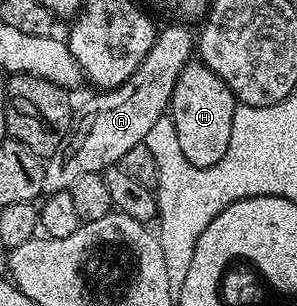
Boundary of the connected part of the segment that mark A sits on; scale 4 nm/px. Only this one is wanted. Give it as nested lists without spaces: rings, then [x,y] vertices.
[[[172,22],[169,28],[161,27],[156,33],[156,40],[150,46],[146,58],[142,58],[138,70],[134,70],[134,74],[130,74],[130,78],[126,82],[122,82],[122,86],[97,91],[92,94],[96,96],[90,97],[81,108],[79,105],[75,109],[72,125],[64,133],[62,142],[58,142],[58,150],[54,150],[54,154],[44,160],[45,193],[69,191],[72,184],[78,182],[78,178],[82,178],[82,174],[103,173],[104,169],[119,165],[122,157],[133,146],[143,144],[146,134],[150,134],[154,122],[158,122],[158,118],[162,118],[169,111],[172,91],[179,74],[184,65],[193,57],[194,32],[188,28],[191,27],[184,22]]]

